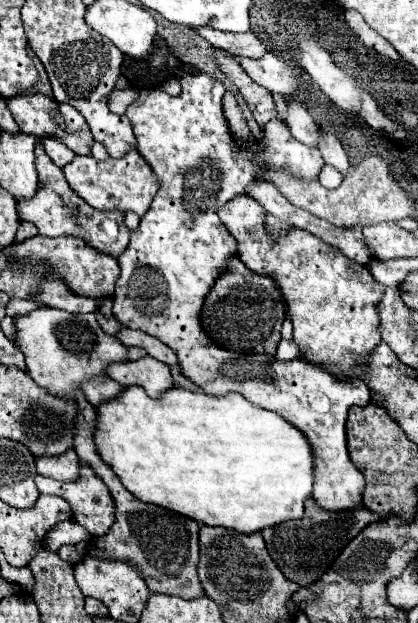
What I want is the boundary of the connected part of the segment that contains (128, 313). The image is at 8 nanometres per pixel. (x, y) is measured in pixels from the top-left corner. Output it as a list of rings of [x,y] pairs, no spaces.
[[[198,72],[198,74],[186,74],[180,78],[182,92],[180,96],[168,96],[162,90],[142,90],[140,96],[126,108],[126,116],[134,128],[134,136],[138,140],[138,152],[144,156],[144,160],[152,166],[154,174],[162,182],[158,194],[154,196],[148,212],[140,218],[140,226],[132,230],[128,248],[120,254],[120,278],[116,280],[114,290],[114,316],[120,324],[148,332],[150,336],[162,340],[166,346],[170,346],[180,364],[180,372],[200,386],[206,394],[212,396],[224,396],[228,392],[238,392],[246,400],[252,400],[252,404],[262,406],[266,410],[276,412],[286,422],[296,426],[308,440],[314,456],[314,490],[312,496],[316,498],[318,506],[326,510],[352,510],[362,506],[362,490],[364,490],[364,476],[354,468],[350,462],[348,450],[346,450],[346,412],[352,406],[366,406],[370,404],[370,392],[368,386],[362,380],[350,380],[342,382],[334,378],[332,374],[308,364],[304,358],[296,358],[292,362],[278,362],[270,354],[236,354],[230,350],[224,350],[216,346],[208,334],[202,330],[200,324],[200,312],[204,306],[204,298],[214,286],[216,278],[224,274],[228,268],[228,258],[236,256],[236,240],[230,236],[230,232],[224,228],[220,218],[216,216],[214,206],[188,206],[186,202],[218,202],[216,190],[218,176],[232,176],[232,186],[240,186],[240,194],[244,194],[244,188],[250,182],[262,180],[260,172],[270,166],[286,166],[288,172],[300,174],[302,178],[318,178],[320,168],[324,166],[322,154],[318,148],[310,148],[302,142],[298,142],[286,124],[274,120],[264,128],[264,140],[252,144],[250,148],[236,146],[228,126],[224,122],[222,112],[222,96],[226,92],[224,84],[210,74]]]

